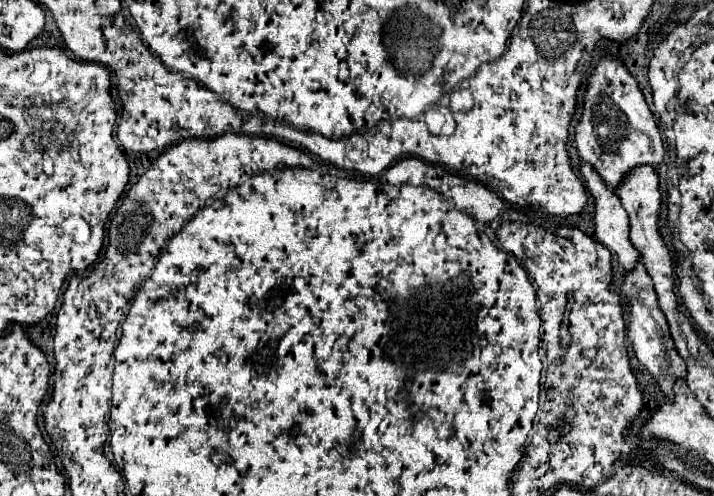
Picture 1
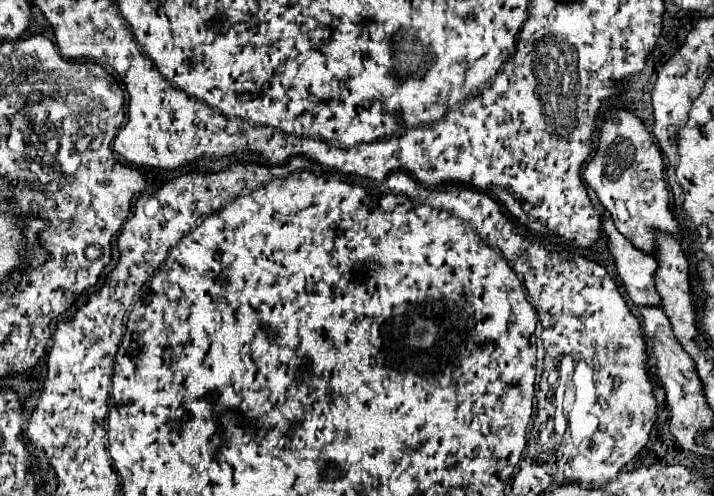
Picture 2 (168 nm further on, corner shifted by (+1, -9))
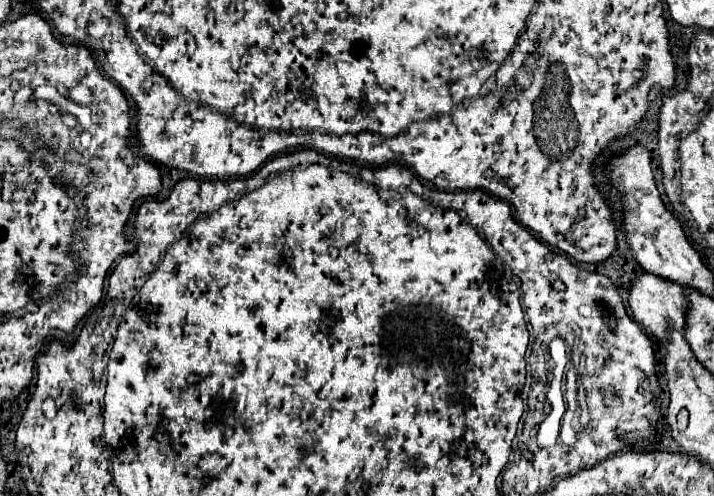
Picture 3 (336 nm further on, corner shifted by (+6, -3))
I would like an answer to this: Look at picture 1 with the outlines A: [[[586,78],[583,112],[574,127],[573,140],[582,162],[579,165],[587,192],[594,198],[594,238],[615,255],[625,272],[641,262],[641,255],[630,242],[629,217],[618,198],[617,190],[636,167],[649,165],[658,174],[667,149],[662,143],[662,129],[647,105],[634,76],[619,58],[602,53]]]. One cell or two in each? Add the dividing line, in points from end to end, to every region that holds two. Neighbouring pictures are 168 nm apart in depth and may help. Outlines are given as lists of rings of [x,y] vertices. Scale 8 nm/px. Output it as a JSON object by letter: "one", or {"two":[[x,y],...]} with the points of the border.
{"A":{"two":[[582,162],[584,161],[610,190],[616,192]]}}

